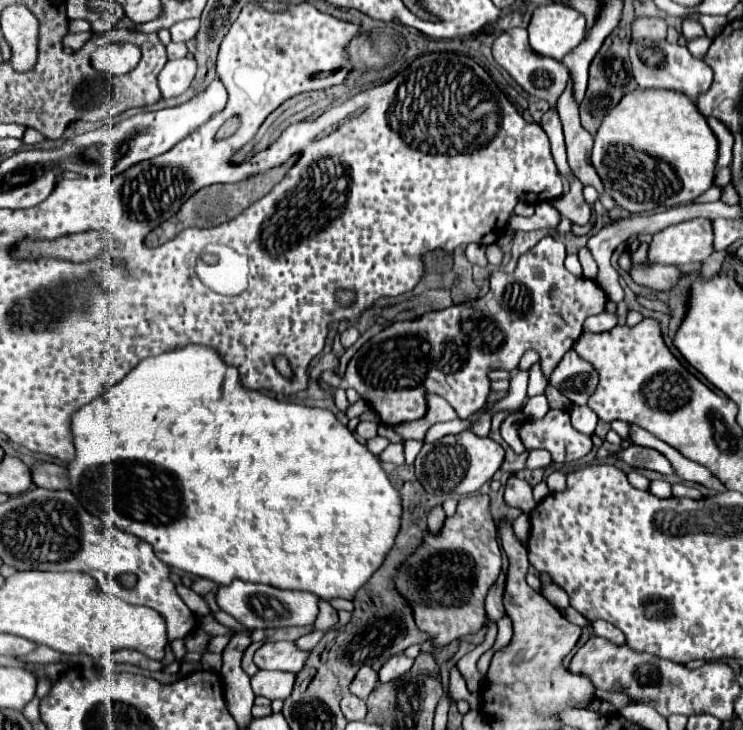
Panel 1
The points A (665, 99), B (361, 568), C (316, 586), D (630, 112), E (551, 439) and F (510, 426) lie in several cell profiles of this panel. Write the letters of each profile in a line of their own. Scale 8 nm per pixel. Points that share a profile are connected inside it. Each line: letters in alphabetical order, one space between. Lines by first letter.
A D
B C
E
F

